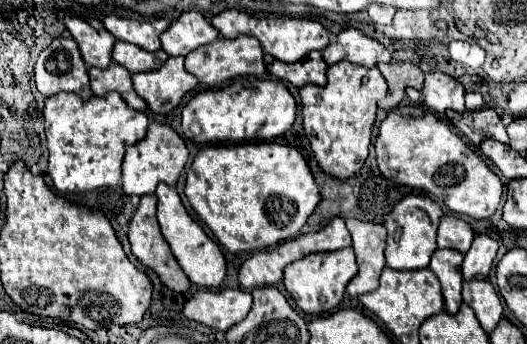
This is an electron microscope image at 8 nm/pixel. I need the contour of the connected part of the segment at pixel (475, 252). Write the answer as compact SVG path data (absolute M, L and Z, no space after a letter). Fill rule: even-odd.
M476 236L470 250L464 254L464 262L462 262L462 276L464 280L482 280L488 276L492 262L496 258L496 250L498 250L498 242L492 240L490 236Z

